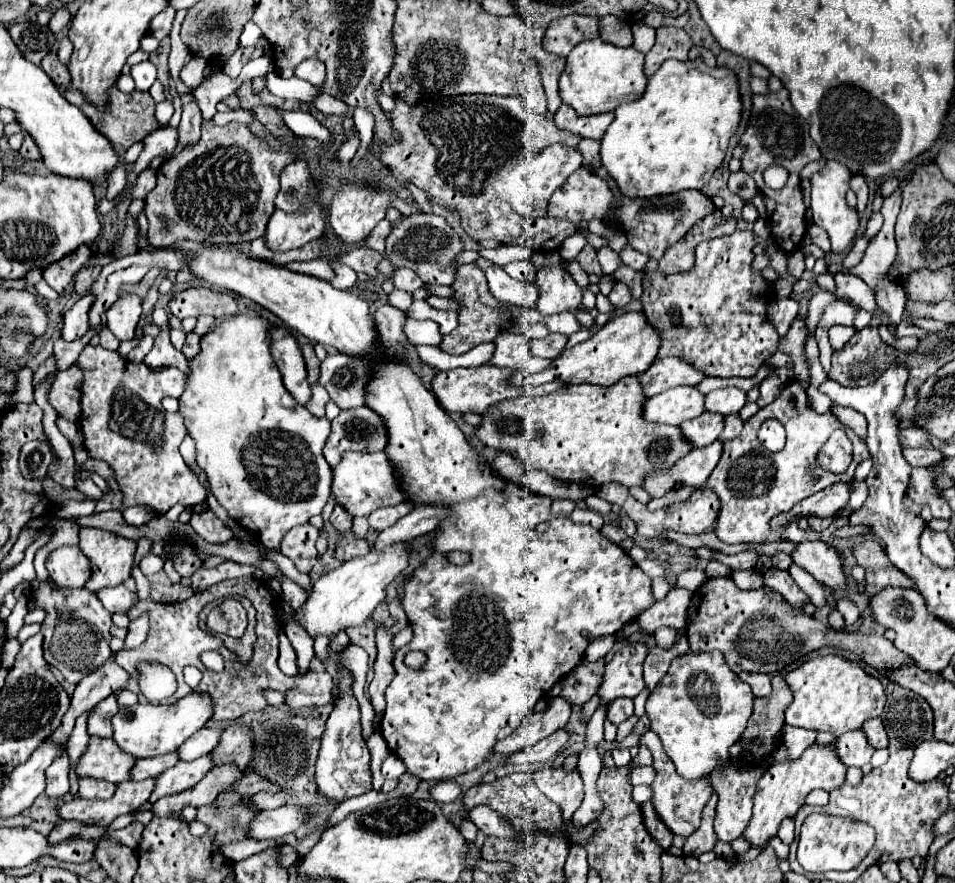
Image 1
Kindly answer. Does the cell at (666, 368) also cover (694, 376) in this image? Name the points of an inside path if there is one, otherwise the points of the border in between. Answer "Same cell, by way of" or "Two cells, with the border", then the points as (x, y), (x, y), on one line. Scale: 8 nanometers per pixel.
Same cell, by way of (680, 371)

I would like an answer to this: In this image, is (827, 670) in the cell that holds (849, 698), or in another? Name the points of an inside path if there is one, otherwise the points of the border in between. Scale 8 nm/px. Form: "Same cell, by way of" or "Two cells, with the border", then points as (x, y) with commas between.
Same cell, by way of (832, 687)

